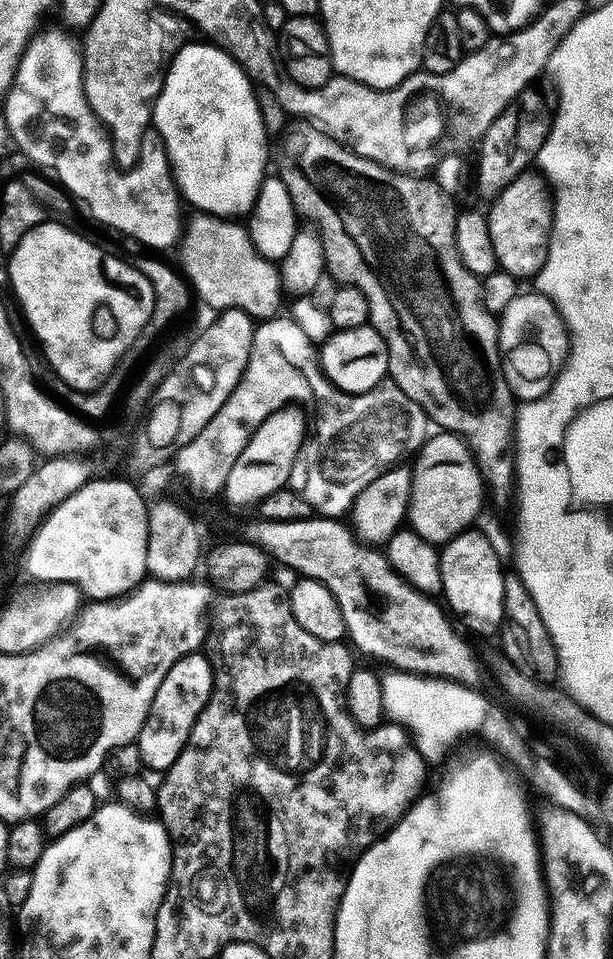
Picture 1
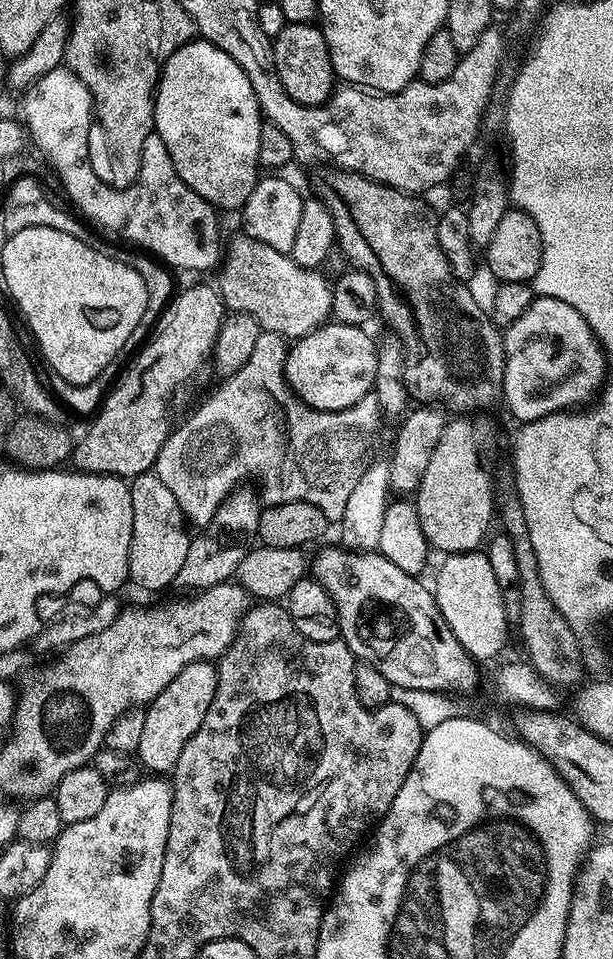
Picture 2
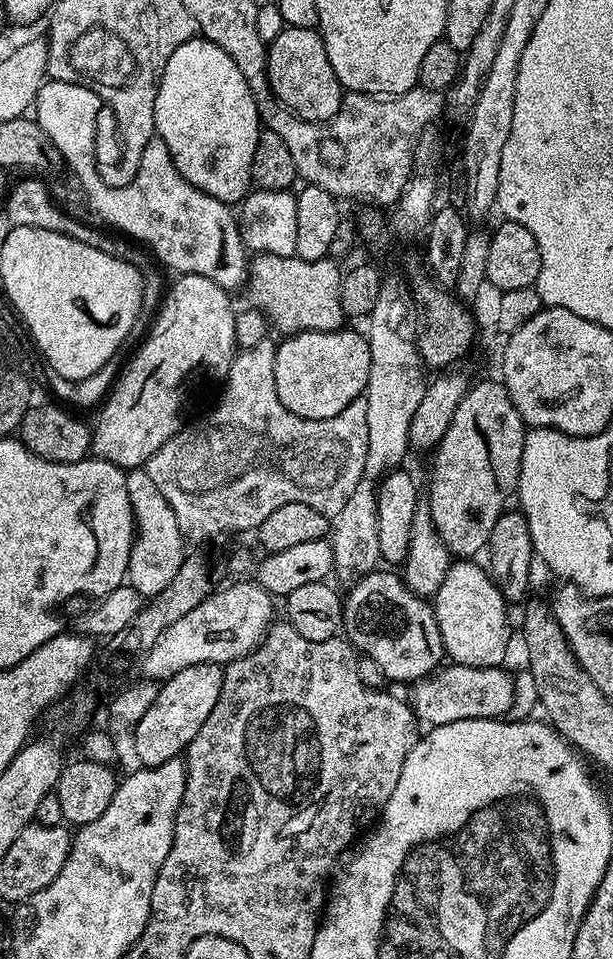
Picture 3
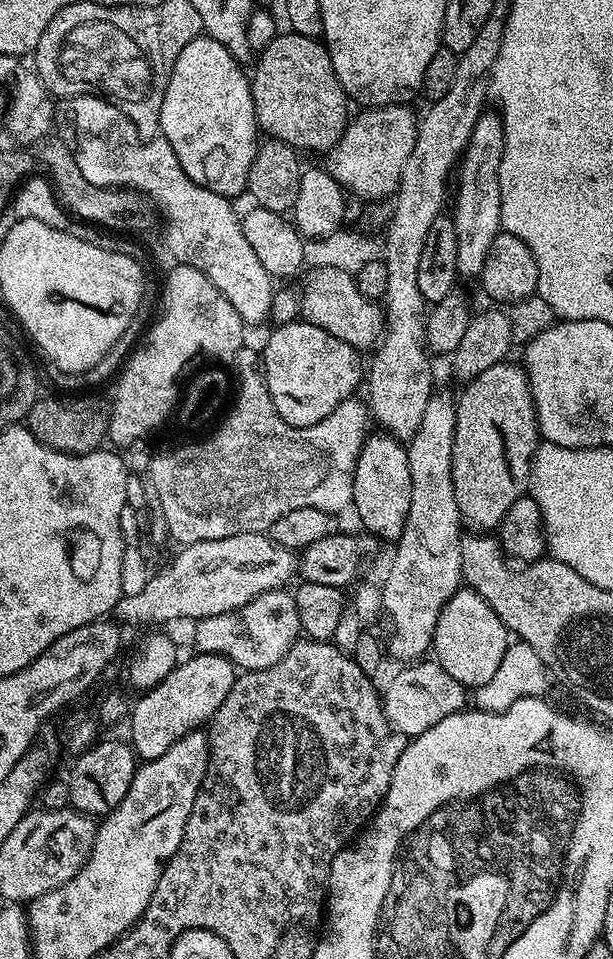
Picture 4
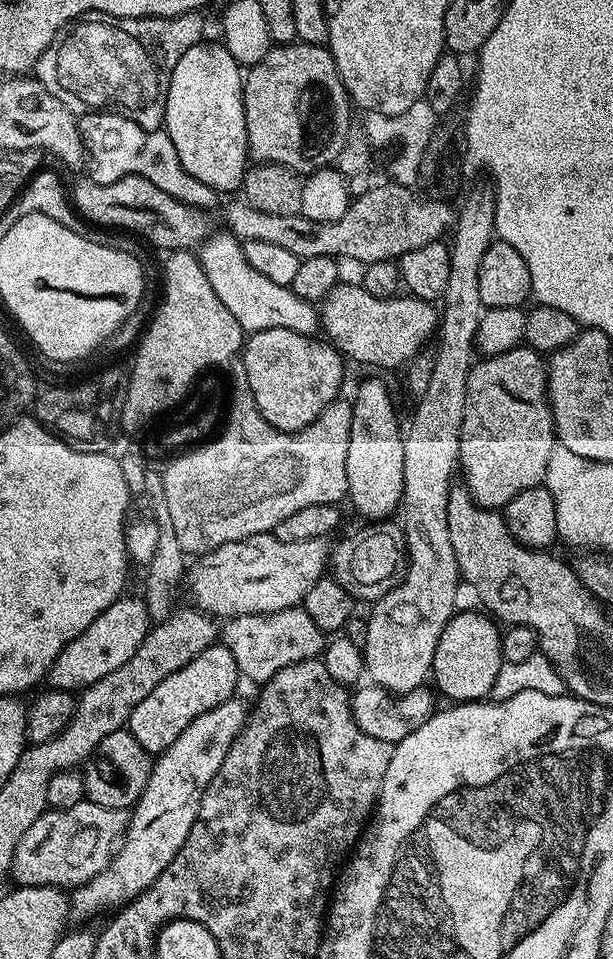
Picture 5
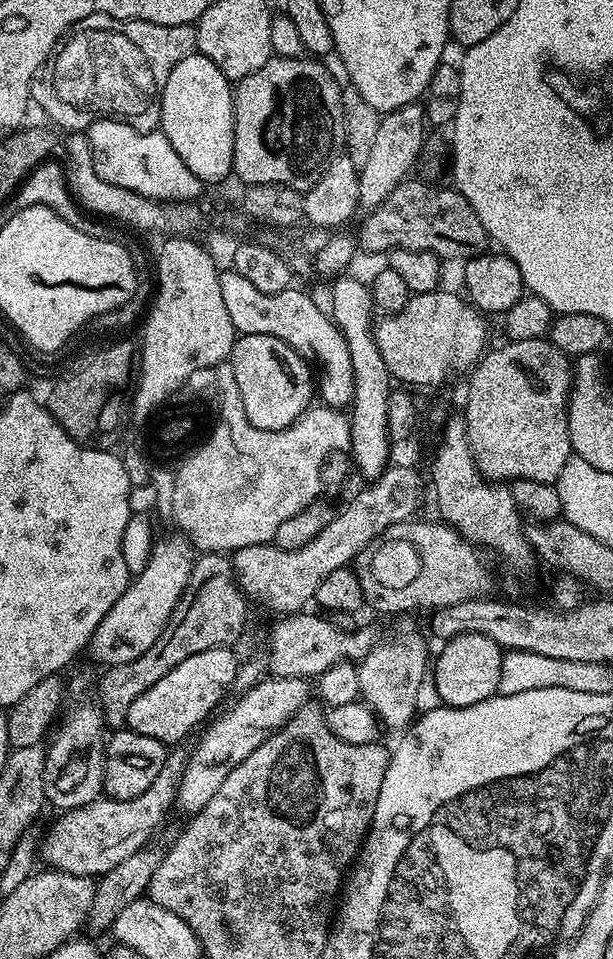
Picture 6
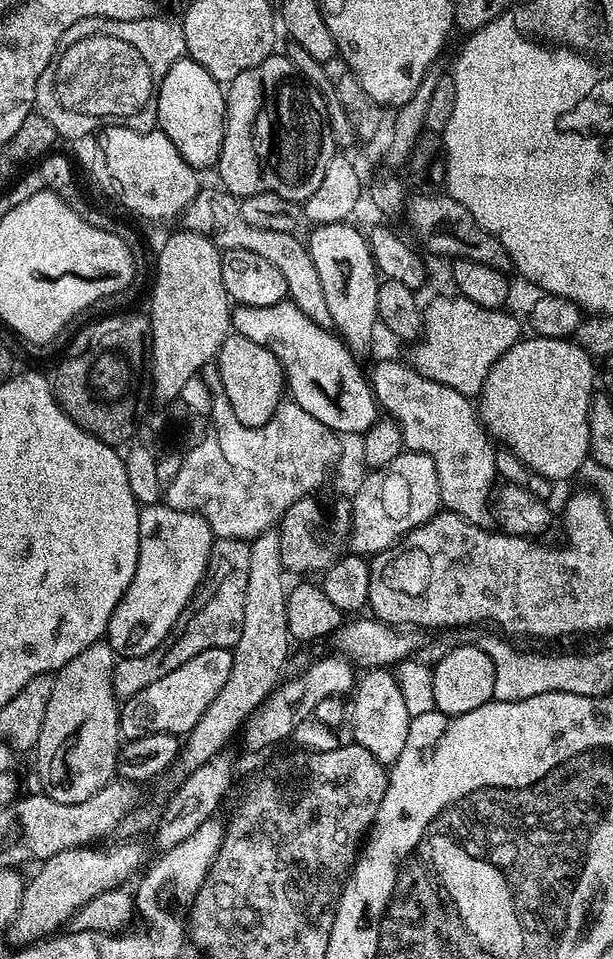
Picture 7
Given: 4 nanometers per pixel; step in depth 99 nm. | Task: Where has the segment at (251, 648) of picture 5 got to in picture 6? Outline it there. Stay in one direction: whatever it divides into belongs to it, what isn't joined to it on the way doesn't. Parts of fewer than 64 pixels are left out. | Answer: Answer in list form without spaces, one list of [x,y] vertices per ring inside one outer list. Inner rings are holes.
[[[301,610],[285,615],[272,628],[268,636],[268,656],[266,668],[271,675],[294,678],[319,678],[330,666],[345,662],[359,662],[370,654],[378,642],[378,635],[372,628],[358,626],[354,631],[342,630],[331,618],[325,615],[311,616],[311,611]]]

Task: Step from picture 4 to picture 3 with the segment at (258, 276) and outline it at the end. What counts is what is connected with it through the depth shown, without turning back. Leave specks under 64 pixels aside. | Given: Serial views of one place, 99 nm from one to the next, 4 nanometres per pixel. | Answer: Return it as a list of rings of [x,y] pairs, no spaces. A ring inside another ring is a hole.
[[[51,78],[45,79],[43,86],[38,90],[34,105],[36,123],[50,138],[50,142],[54,142],[54,146],[58,146],[64,163],[68,165],[69,173],[76,177],[83,199],[85,201],[88,199],[93,214],[101,216],[106,223],[113,224],[117,228],[113,228],[117,233],[123,234],[133,241],[141,240],[141,242],[136,242],[143,245],[145,249],[152,248],[151,255],[165,269],[167,269],[166,267],[173,268],[173,273],[198,274],[202,278],[210,278],[210,282],[229,290],[235,290],[239,284],[241,287],[248,278],[250,253],[244,247],[243,238],[240,237],[240,226],[233,209],[218,198],[214,198],[210,194],[198,190],[190,182],[186,182],[186,178],[182,178],[182,174],[178,174],[178,170],[170,158],[170,150],[166,150],[166,142],[162,142],[158,138],[153,138],[149,142],[142,154],[138,174],[129,184],[121,188],[106,186],[101,169],[96,169],[96,115],[99,114],[100,108],[102,112],[101,101],[94,94],[94,90],[81,84],[71,84]]]

